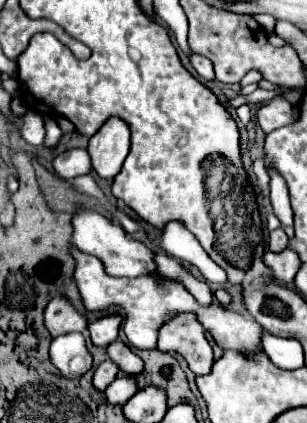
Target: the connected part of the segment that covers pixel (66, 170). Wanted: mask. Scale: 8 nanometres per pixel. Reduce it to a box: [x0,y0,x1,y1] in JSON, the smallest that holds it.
[54,149,92,179]

